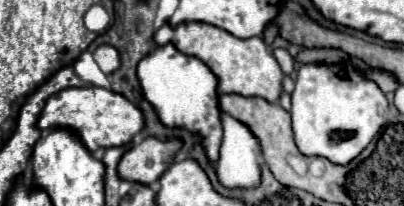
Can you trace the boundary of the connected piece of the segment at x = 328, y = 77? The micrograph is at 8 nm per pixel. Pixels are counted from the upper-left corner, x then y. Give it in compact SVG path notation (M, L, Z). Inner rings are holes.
M346 62L304 64L292 92L292 130L304 156L324 156L336 164L356 158L388 118L388 98L380 86Z

